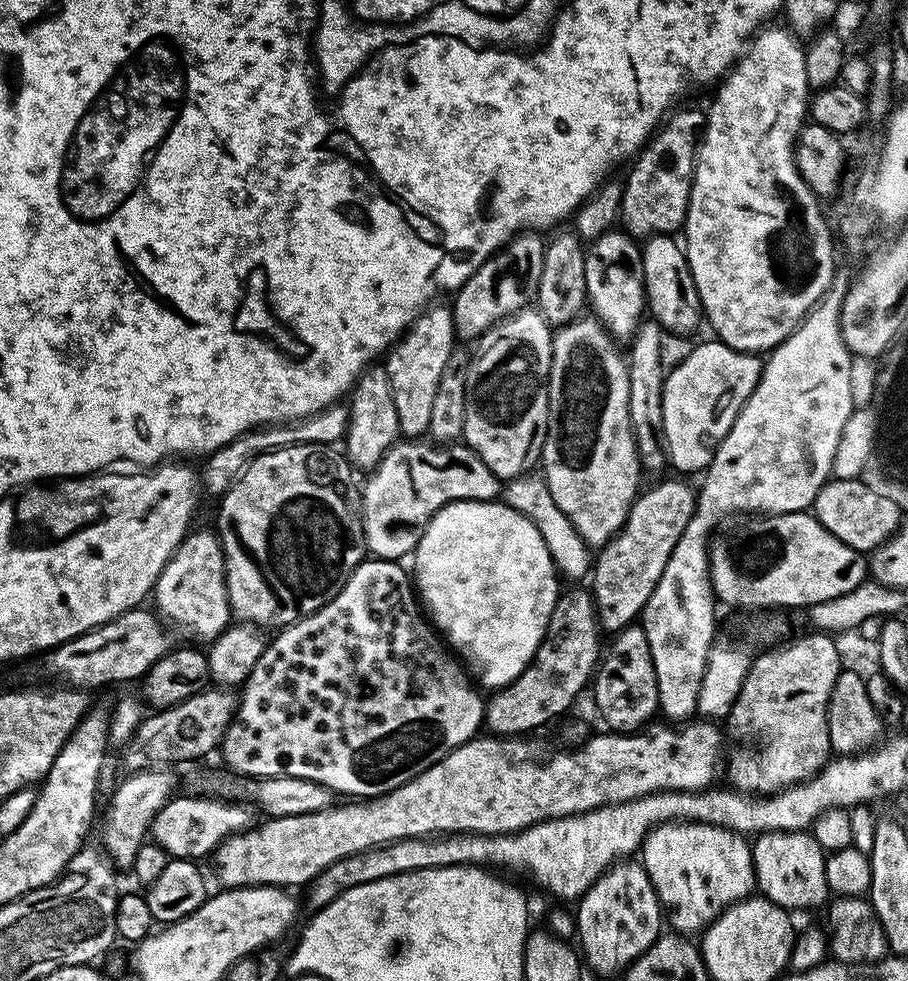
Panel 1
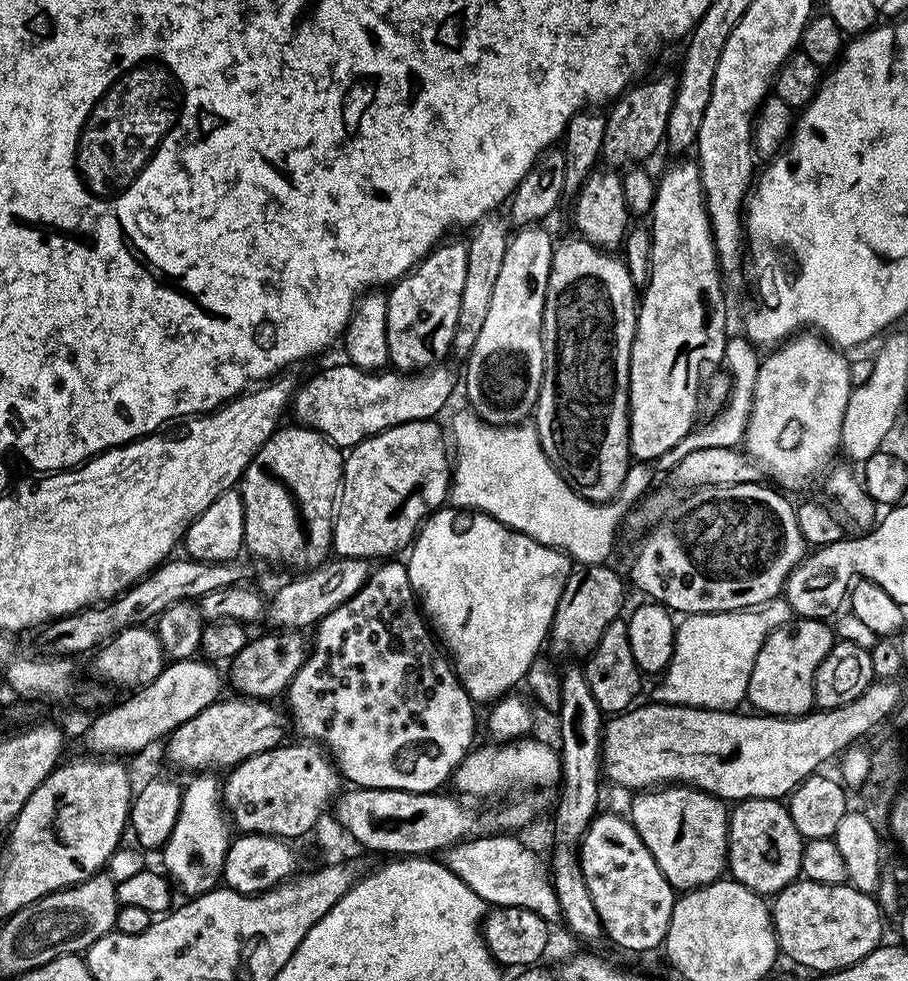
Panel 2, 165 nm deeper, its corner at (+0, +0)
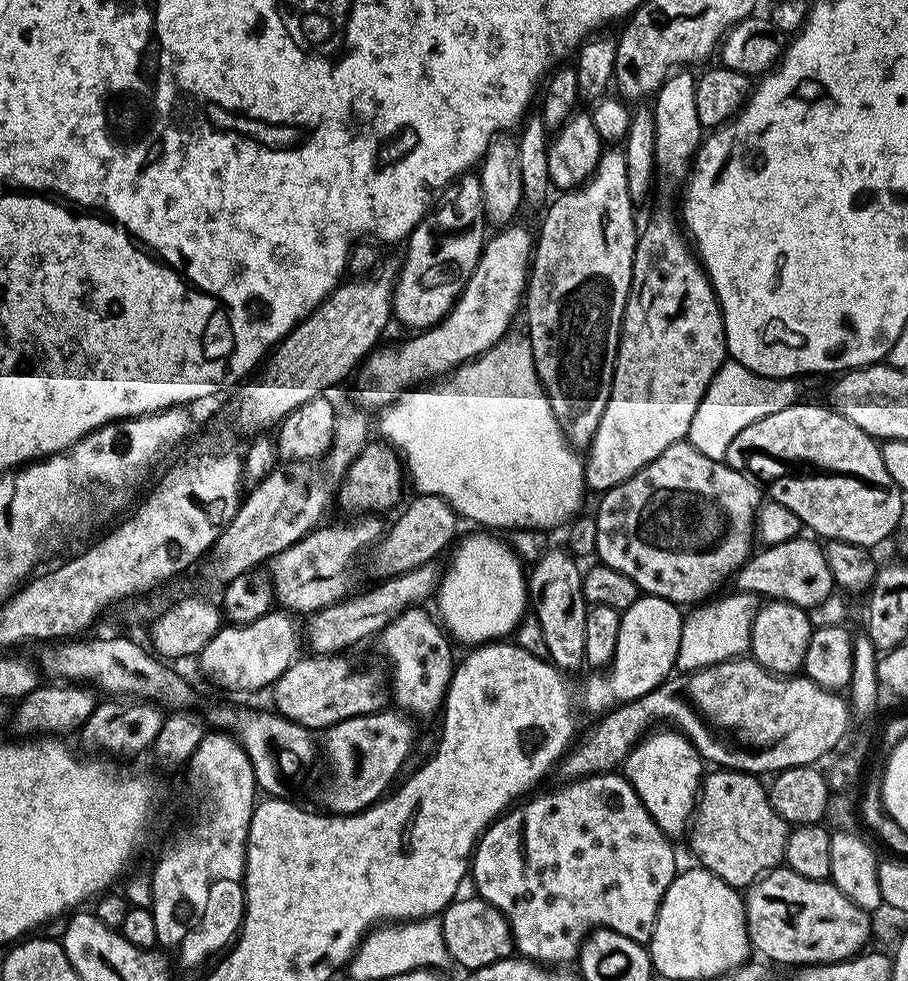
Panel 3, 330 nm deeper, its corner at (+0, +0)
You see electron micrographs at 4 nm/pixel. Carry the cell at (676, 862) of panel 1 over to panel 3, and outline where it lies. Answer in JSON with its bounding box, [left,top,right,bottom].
[622,730,706,838]

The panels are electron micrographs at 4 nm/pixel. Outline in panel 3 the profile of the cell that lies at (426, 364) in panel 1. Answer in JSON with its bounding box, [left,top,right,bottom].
[392,175,486,330]

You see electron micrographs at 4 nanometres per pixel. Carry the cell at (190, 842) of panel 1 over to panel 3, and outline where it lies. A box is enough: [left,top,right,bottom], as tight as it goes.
[322,711,416,813]

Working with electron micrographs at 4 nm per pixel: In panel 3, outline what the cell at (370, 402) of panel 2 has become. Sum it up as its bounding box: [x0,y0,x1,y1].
[358,223,534,410]

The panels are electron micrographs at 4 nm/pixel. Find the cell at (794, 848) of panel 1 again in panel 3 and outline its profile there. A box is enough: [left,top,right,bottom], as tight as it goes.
[686,770,790,890]

